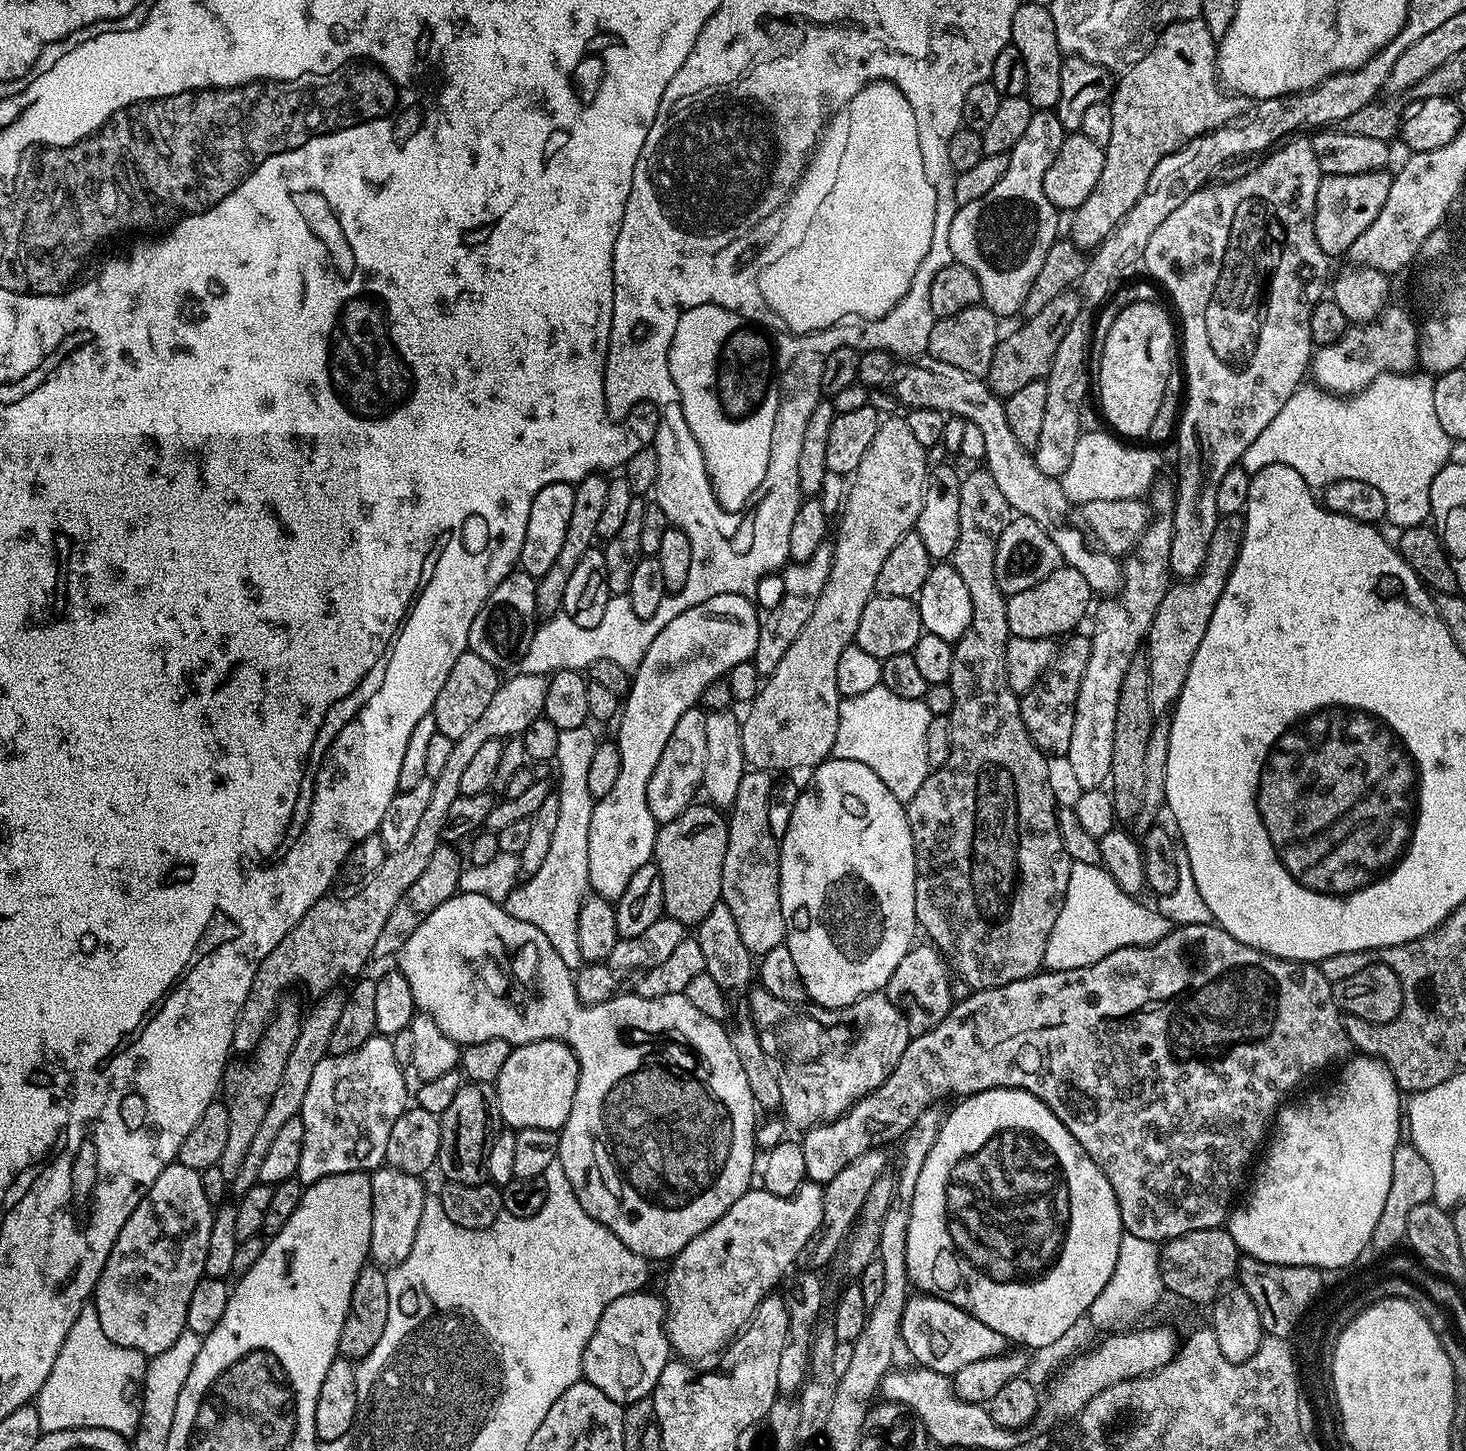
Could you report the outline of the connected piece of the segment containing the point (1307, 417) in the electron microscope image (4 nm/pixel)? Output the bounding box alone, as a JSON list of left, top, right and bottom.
[1239,374,1450,530]

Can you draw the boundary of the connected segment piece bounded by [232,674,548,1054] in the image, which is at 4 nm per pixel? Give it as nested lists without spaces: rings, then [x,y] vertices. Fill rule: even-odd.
[[[513,674],[509,680],[507,677],[494,698],[490,698],[490,703],[478,717],[478,722],[474,722],[474,726],[470,726],[470,730],[466,730],[466,734],[462,734],[462,738],[453,743],[450,759],[446,761],[442,774],[432,780],[430,803],[427,804],[422,819],[418,821],[418,830],[415,831],[414,838],[410,838],[410,843],[402,846],[402,850],[387,853],[382,866],[378,866],[376,873],[353,891],[356,892],[353,896],[344,896],[341,900],[325,898],[310,906],[298,926],[294,926],[294,930],[290,930],[290,934],[286,934],[286,938],[282,938],[282,942],[278,942],[278,946],[274,946],[274,950],[270,950],[270,954],[262,958],[258,974],[254,974],[250,994],[246,994],[246,1002],[236,1020],[232,1039],[233,1053],[248,1054],[255,1049],[277,1015],[276,995],[286,991],[291,984],[305,984],[306,987],[313,988],[316,994],[324,994],[335,989],[339,980],[344,980],[347,976],[356,978],[363,973],[360,971],[363,970],[364,963],[373,959],[374,941],[378,939],[386,918],[390,918],[390,910],[394,910],[398,898],[402,898],[402,894],[406,894],[407,888],[419,878],[422,870],[426,870],[434,850],[442,842],[440,831],[448,823],[454,798],[461,795],[462,774],[470,763],[470,757],[481,748],[482,742],[519,737],[526,726],[530,726],[530,722],[537,720],[543,713],[547,689],[548,676]]]

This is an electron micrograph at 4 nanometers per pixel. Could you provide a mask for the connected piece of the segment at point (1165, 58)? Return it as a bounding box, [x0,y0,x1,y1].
[1070,19,1250,250]

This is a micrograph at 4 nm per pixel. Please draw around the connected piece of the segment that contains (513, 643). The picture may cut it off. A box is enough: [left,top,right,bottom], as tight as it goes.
[468,570,538,670]

